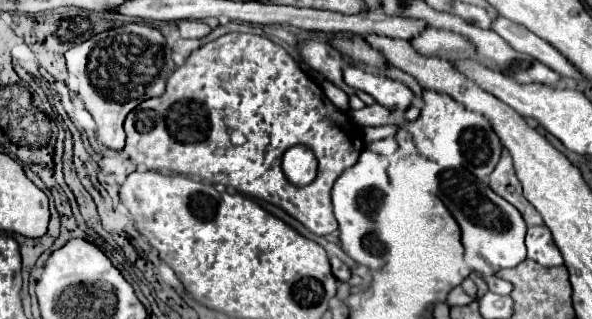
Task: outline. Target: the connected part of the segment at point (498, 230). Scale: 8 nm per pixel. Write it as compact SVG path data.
M458 167L444 171L440 177L440 187L436 197L448 207L462 229L462 245L466 249L464 259L474 259L474 271L478 271L488 283L490 291L508 295L512 291L510 283L502 283L496 273L506 267L514 267L518 259L526 259L526 223L516 207L498 197L488 185L478 181L468 169Z

